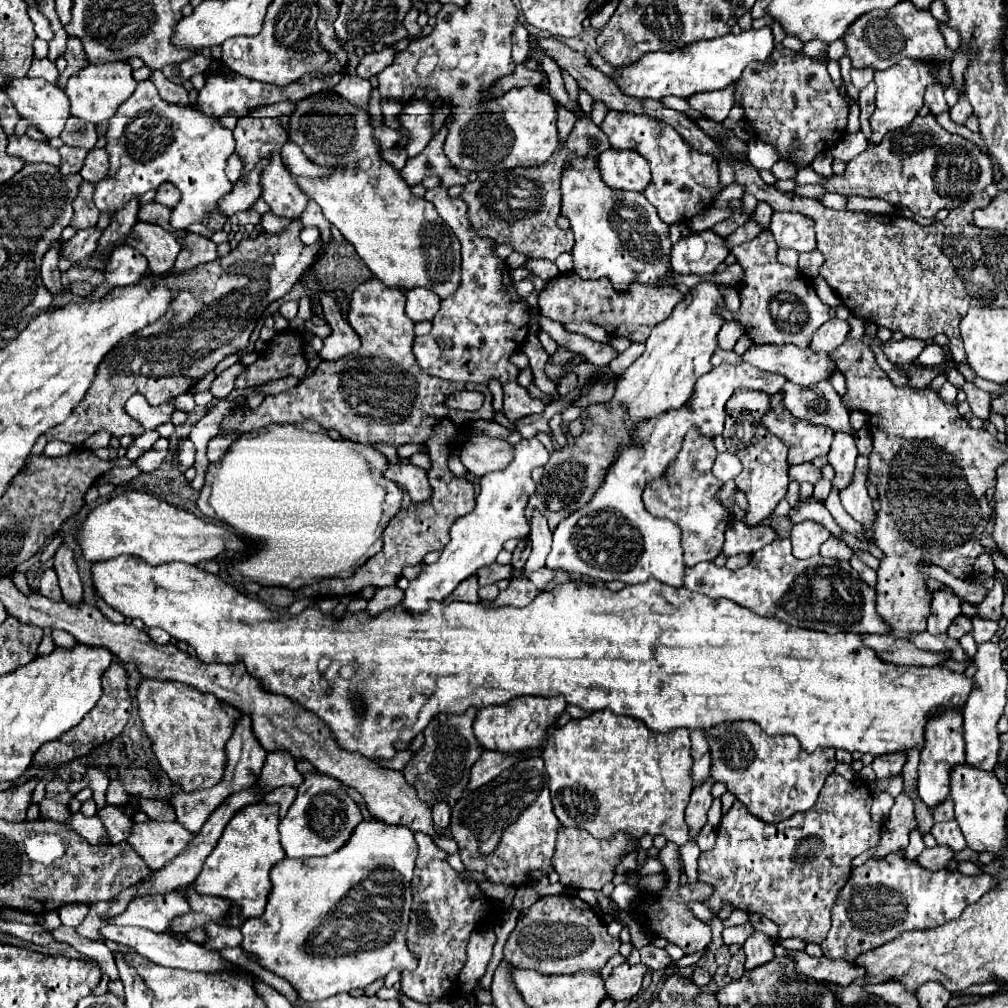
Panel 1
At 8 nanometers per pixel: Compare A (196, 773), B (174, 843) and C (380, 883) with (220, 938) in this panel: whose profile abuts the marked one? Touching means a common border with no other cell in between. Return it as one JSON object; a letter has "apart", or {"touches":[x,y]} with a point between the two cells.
{"A":"apart","B":"apart","C":{"touches":[242,936]}}

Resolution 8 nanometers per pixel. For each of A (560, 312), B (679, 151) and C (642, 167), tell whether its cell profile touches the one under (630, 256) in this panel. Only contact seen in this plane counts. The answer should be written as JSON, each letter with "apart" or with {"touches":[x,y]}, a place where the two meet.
{"A":{"touches":[613,283]},"B":{"touches":[655,209]},"C":{"touches":[609,185]}}

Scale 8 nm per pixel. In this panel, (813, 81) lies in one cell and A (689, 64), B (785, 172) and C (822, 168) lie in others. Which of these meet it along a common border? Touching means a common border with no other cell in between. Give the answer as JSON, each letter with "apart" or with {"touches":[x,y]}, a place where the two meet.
{"A":{"touches":[754,62]},"B":{"touches":[790,163]},"C":{"touches":[818,155]}}

